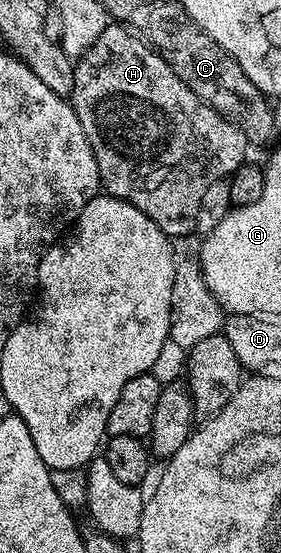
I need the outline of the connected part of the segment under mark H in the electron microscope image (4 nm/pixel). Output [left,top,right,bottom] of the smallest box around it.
[68,25,248,237]

